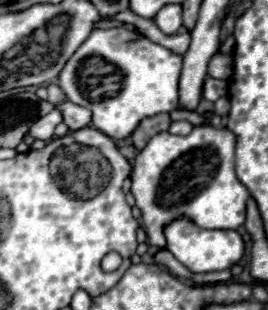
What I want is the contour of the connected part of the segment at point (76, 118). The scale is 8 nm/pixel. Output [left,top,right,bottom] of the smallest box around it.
[56,101,92,131]

